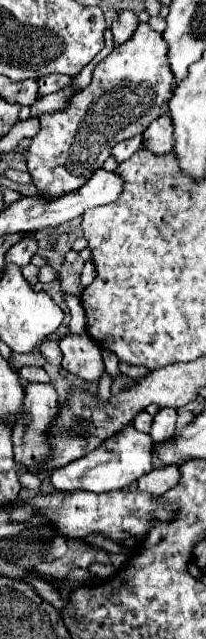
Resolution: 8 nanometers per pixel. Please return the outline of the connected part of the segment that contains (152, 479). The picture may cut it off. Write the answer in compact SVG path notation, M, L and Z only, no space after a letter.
M167 465L165 469L153 469L149 475L143 475L139 479L139 491L145 491L149 495L163 495L171 487L179 483L179 469L177 465Z

